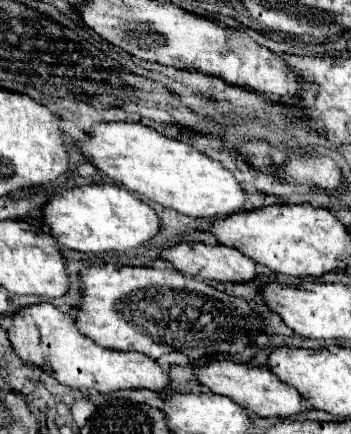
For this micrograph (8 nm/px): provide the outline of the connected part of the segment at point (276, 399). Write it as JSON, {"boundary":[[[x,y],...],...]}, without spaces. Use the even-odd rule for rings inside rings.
{"boundary":[[[230,360],[209,361],[202,363],[194,368],[194,376],[196,380],[210,388],[214,394],[220,396],[228,396],[230,400],[238,402],[242,408],[246,408],[248,412],[254,412],[256,416],[264,416],[264,418],[288,418],[302,408],[302,398],[298,392],[294,392],[294,388],[290,388],[288,384],[280,382],[270,370],[266,368],[254,368],[248,364],[236,364]]]}

